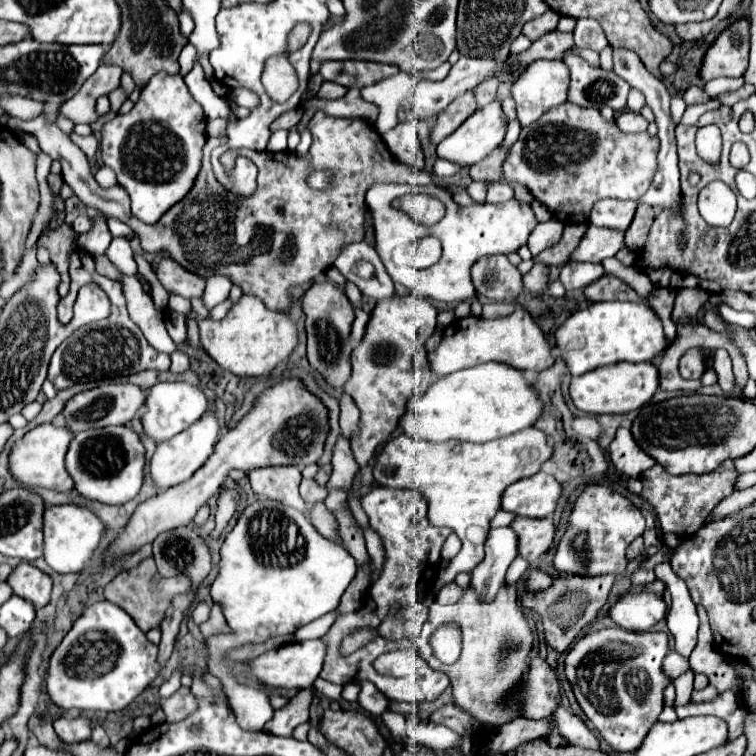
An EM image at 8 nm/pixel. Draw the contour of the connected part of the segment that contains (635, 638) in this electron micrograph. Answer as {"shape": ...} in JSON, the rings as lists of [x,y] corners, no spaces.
{"shape":[[[611,627],[581,637],[567,651],[563,661],[565,677],[587,719],[615,751],[633,753],[663,711],[663,689],[671,683],[661,673],[667,647],[669,639],[661,631],[643,635]]]}

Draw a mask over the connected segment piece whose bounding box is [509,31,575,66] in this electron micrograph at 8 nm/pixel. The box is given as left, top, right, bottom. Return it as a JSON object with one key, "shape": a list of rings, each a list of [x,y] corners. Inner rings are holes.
{"shape":[[[553,31],[553,33],[547,33],[547,37],[537,39],[525,53],[511,54],[509,61],[511,65],[518,61],[522,66],[527,66],[537,59],[557,59],[557,57],[561,59],[573,47],[575,47],[573,33]]]}

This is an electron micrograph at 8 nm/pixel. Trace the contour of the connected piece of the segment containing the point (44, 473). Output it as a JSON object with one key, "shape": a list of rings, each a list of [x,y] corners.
{"shape":[[[43,423],[31,429],[23,439],[19,439],[9,453],[9,471],[13,479],[29,489],[55,489],[55,491],[71,491],[73,479],[65,473],[65,449],[69,447],[73,433],[63,427],[55,427],[53,423]]]}

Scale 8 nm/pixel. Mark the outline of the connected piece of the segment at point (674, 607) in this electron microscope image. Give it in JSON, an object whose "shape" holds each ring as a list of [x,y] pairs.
{"shape":[[[659,563],[659,565],[655,565],[653,571],[655,571],[657,579],[663,579],[667,583],[667,589],[673,599],[669,615],[667,615],[667,625],[673,635],[673,649],[681,657],[689,657],[697,645],[699,617],[697,617],[695,603],[691,601],[685,581],[681,581],[681,577],[677,577],[673,573],[669,563]]]}

